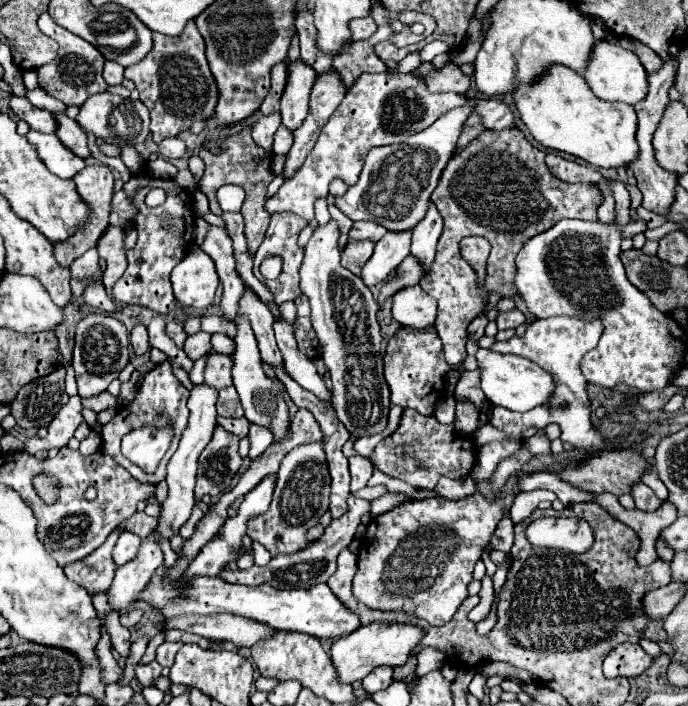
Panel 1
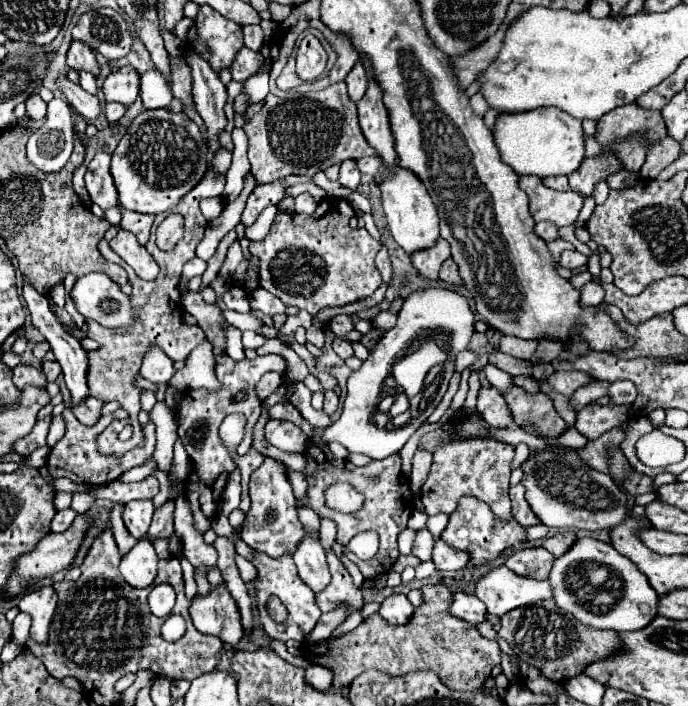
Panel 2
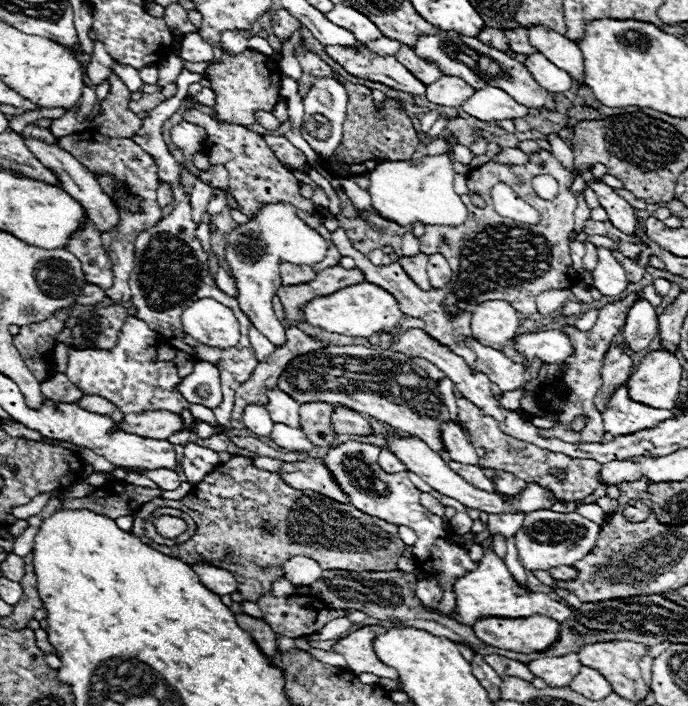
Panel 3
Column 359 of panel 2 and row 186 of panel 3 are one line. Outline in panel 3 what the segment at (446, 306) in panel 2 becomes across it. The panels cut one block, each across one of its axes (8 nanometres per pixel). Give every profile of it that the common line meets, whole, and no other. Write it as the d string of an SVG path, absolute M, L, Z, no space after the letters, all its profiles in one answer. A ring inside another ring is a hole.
M454 152L426 156L420 160L404 160L390 162L384 160L370 170L372 182L368 194L372 196L372 208L380 212L380 216L398 222L400 226L414 224L416 220L424 224L440 224L440 226L458 226L464 224L468 210L462 204L460 196L454 192Z

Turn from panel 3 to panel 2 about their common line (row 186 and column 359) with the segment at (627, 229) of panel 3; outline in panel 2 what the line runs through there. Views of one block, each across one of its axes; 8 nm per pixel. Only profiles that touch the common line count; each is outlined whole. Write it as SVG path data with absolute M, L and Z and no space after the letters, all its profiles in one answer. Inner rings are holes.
M328 552L326 556L328 556L332 580L326 586L326 590L322 590L316 596L316 604L320 606L322 612L332 612L334 608L338 608L338 604L346 604L350 608L350 612L358 612L364 606L362 592L352 584L352 578L350 578L348 570L334 556L334 552Z

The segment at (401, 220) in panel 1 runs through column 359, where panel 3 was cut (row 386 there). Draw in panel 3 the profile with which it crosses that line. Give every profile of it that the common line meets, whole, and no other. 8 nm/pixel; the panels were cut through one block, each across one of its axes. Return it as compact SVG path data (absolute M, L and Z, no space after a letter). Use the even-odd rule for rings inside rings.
M196 360L192 374L182 378L180 392L188 402L204 404L206 408L220 406L222 392L220 392L218 368L214 364L204 362L204 360Z

